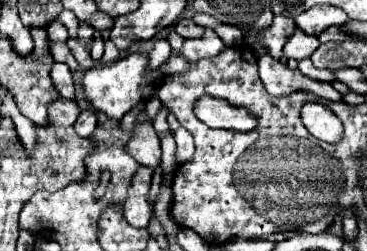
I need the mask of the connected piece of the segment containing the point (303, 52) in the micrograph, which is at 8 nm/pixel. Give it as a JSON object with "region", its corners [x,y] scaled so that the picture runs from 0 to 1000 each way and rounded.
{"region":[[[809,116],[809,124],[798,131],[798,147],[777,171],[771,219],[815,243],[815,235],[842,227],[869,179],[875,179],[875,171],[869,171],[864,147],[842,147],[837,131],[820,131],[820,116]]]}

